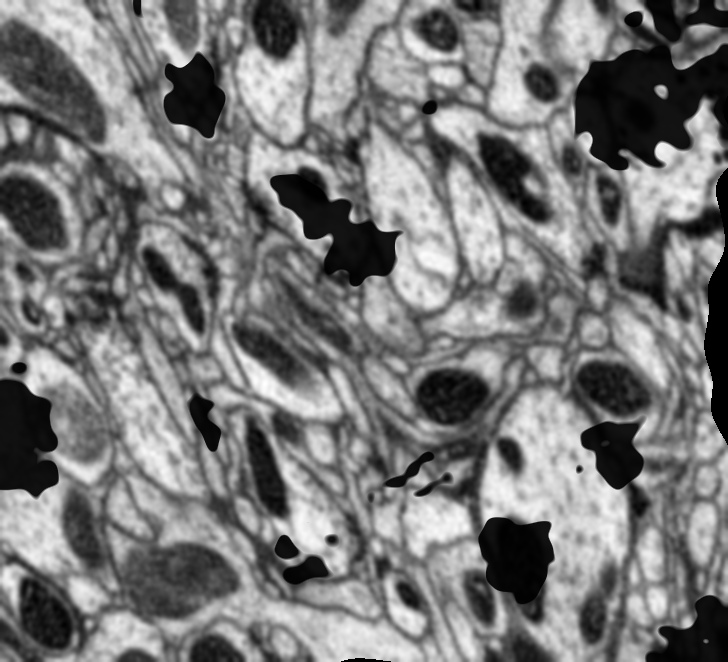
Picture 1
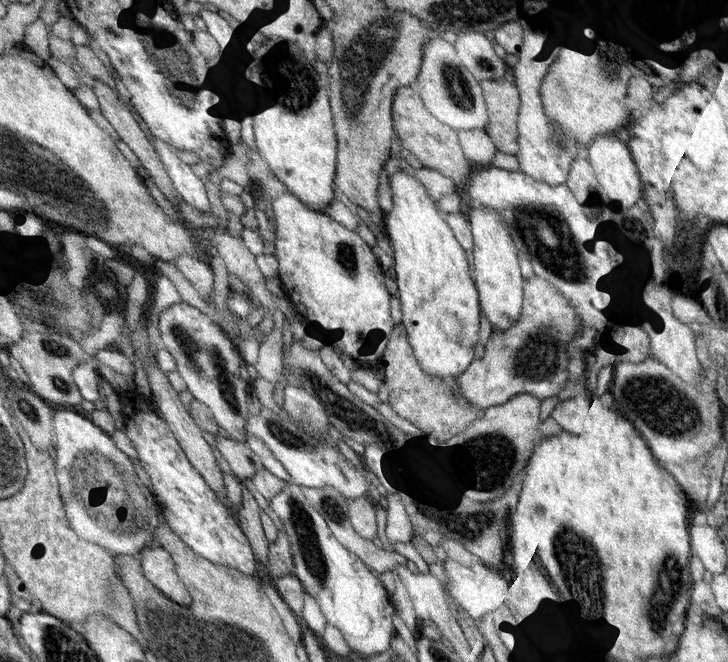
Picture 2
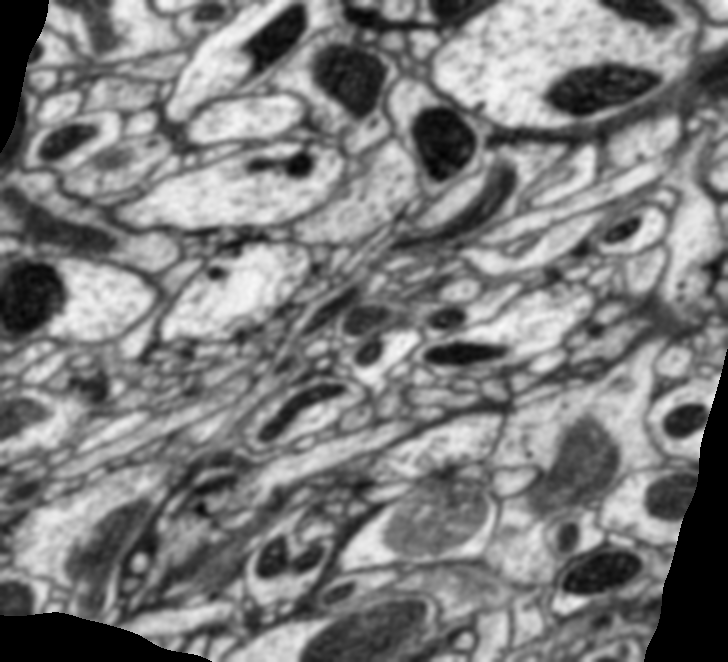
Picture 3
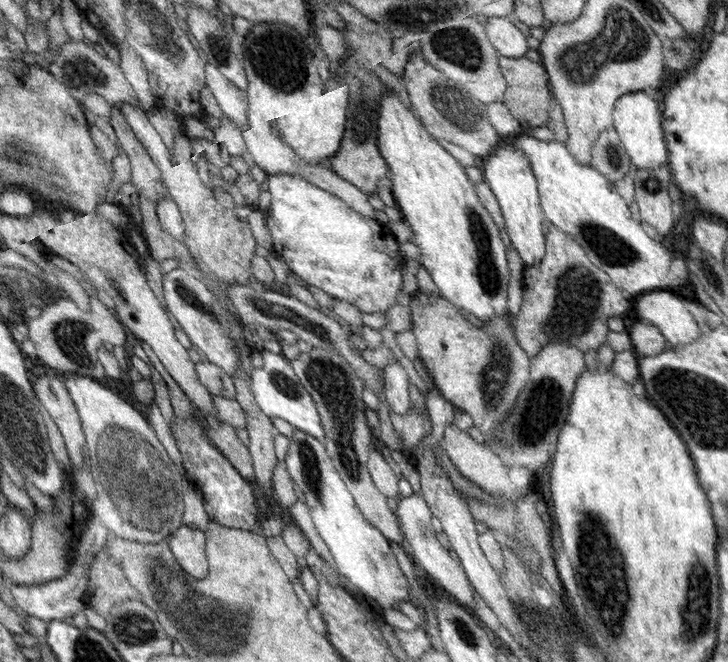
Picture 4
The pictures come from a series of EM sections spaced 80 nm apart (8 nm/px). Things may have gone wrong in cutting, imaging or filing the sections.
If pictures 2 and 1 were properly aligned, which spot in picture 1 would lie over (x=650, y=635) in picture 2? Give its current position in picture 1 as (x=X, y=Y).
(x=582, y=634)

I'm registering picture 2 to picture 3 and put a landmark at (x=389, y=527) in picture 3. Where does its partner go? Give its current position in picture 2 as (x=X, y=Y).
(x=92, y=446)

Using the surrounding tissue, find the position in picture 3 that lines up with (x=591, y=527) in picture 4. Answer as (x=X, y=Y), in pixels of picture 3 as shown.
(x=544, y=95)

